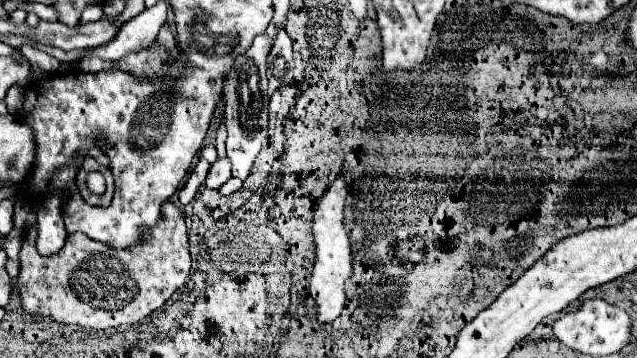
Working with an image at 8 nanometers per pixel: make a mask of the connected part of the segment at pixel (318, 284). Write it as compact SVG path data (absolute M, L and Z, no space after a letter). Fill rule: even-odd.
M338 176L332 186L326 190L322 200L314 208L312 216L312 234L316 244L316 258L314 258L314 270L310 276L310 296L316 302L316 318L320 324L334 322L346 302L344 296L344 282L352 274L352 250L350 250L350 238L344 228L344 198L346 198L346 182L342 176Z

